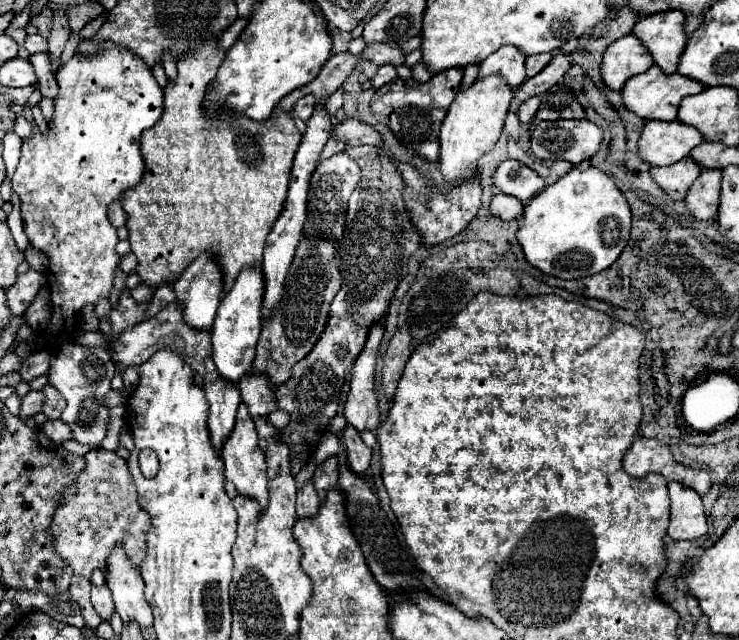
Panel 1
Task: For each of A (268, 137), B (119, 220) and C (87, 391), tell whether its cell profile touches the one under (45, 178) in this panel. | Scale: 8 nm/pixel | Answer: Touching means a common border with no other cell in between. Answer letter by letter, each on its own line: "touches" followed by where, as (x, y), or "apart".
A: touches (140, 146)
B: touches (107, 213)
C: touches (64, 342)

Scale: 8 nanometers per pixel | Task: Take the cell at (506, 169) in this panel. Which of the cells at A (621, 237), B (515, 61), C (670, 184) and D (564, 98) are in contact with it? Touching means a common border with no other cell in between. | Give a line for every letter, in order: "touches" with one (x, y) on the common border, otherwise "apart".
A: touches (538, 192)
B: apart
C: apart
D: apart

